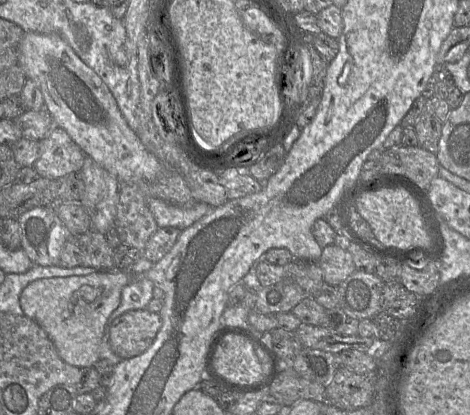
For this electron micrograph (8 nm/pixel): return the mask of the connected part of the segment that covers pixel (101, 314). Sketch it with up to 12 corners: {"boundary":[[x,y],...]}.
{"boundary":[[129,271],[44,278],[20,295],[60,358],[99,360]]}

